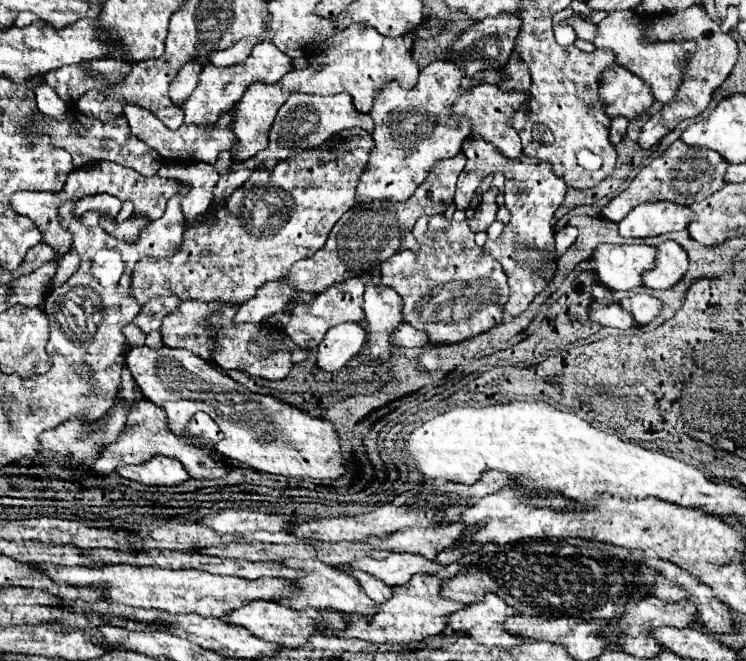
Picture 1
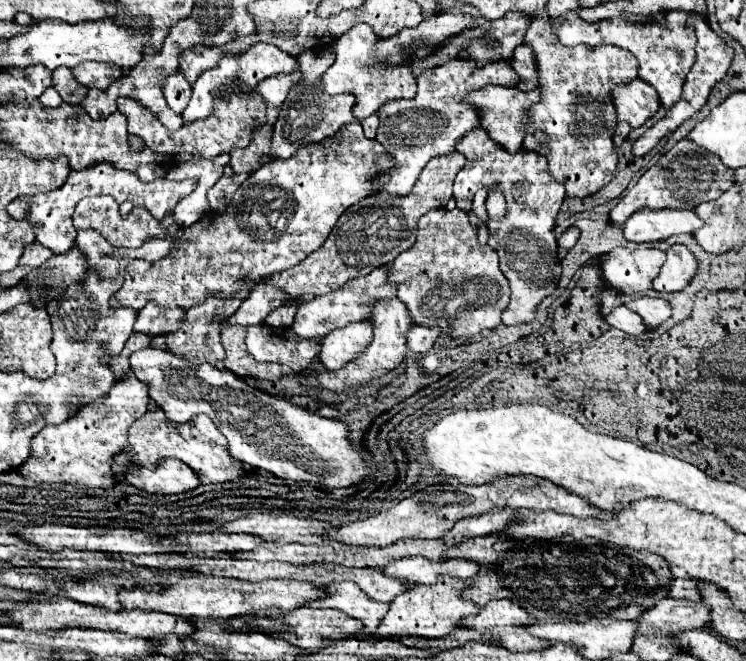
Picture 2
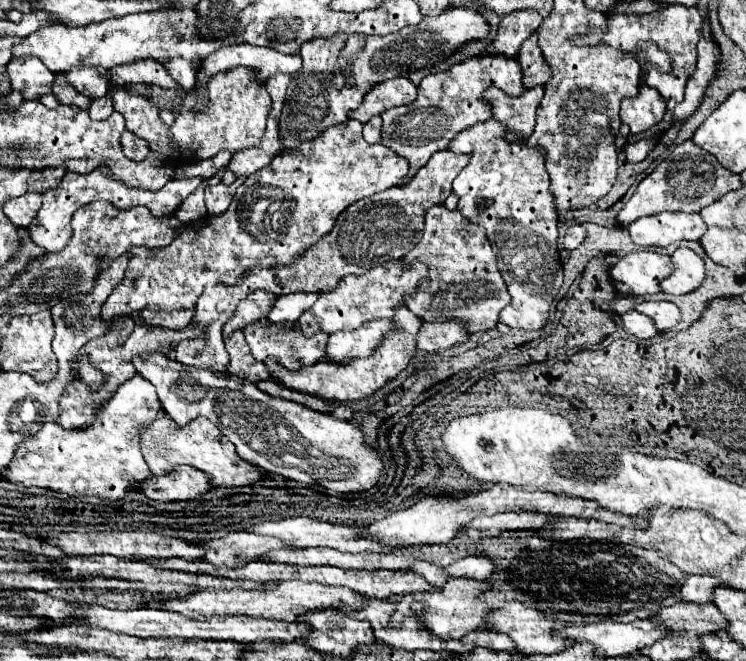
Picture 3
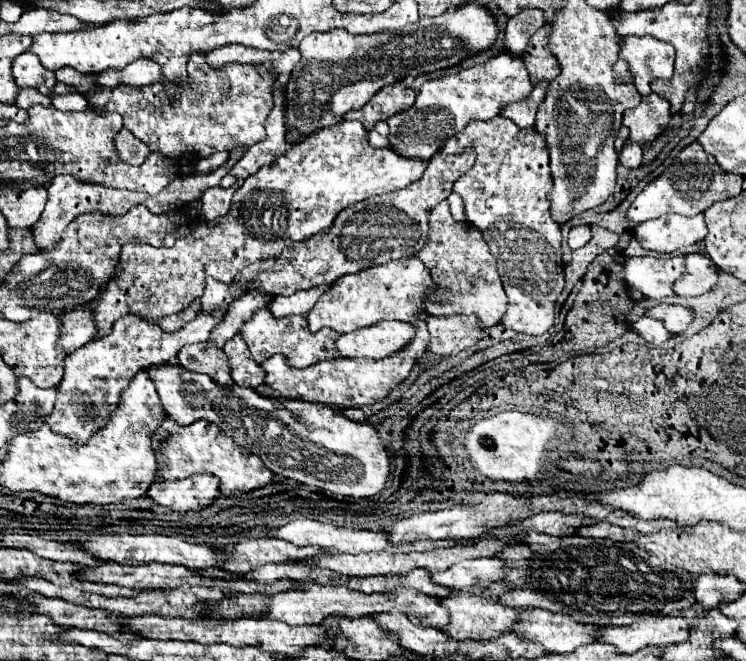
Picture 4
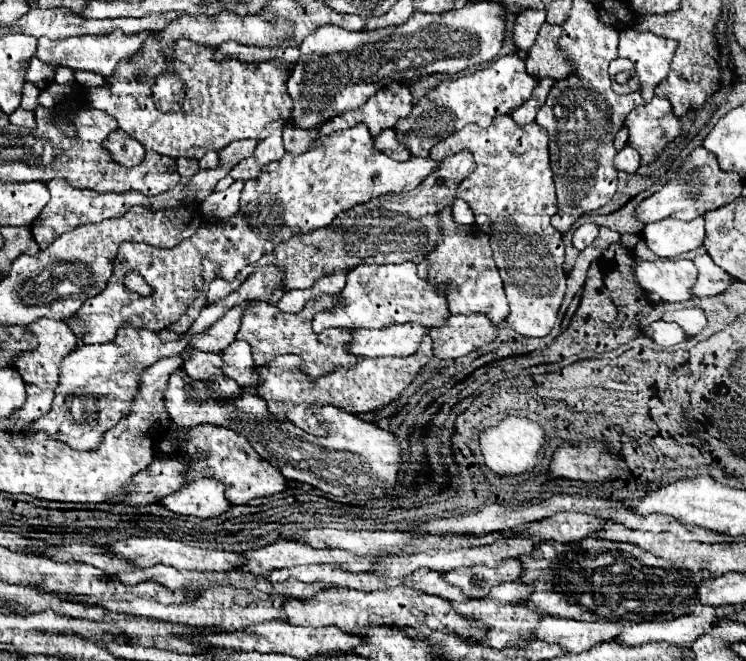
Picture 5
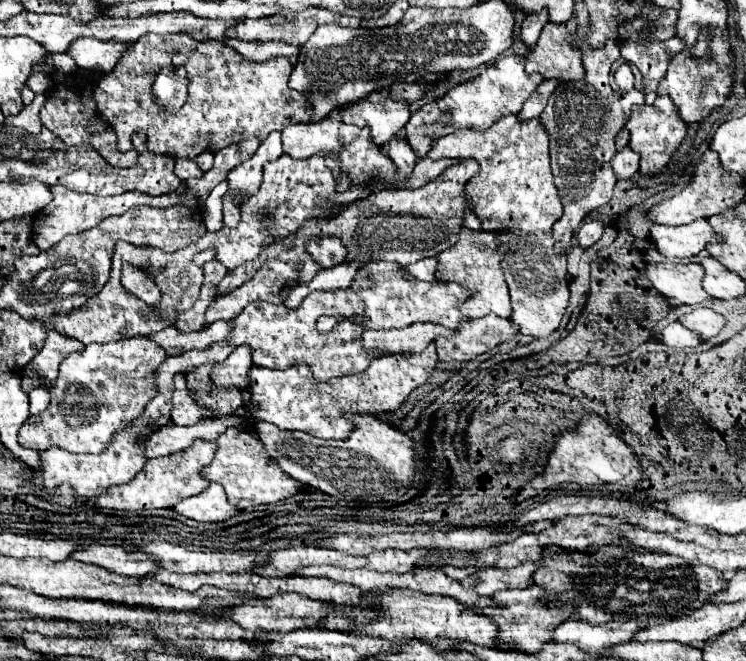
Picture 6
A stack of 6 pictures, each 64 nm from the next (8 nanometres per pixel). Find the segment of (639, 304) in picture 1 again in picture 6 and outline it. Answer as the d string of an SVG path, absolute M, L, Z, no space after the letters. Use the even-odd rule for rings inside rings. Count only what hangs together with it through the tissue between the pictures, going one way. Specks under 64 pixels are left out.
M696 308L684 316L678 318L680 324L684 324L686 328L694 330L696 334L700 334L702 338L710 338L714 334L718 334L718 330L724 326L724 318L720 318L716 312L708 310L708 308Z

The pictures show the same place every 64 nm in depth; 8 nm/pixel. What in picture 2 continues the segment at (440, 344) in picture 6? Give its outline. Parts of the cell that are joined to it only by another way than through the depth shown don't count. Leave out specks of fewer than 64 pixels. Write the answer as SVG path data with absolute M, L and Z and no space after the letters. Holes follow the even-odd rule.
M412 326L406 334L406 346L414 352L428 352L434 342L442 338L436 328L422 328L422 326Z

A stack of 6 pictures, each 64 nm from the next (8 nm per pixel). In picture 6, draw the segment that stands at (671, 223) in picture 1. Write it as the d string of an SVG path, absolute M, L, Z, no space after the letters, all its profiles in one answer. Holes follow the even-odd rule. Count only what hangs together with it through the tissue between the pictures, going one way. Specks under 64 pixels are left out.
M698 218L684 226L654 224L650 228L650 240L664 258L680 260L704 250L706 244L716 240L716 234L704 218Z

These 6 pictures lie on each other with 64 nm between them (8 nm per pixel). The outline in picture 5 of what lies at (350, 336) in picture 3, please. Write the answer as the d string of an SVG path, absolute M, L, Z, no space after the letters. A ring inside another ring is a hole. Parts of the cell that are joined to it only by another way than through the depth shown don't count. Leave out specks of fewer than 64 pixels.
M392 324L380 330L354 330L352 340L344 348L362 358L410 356L418 350L426 332L428 328L422 324Z

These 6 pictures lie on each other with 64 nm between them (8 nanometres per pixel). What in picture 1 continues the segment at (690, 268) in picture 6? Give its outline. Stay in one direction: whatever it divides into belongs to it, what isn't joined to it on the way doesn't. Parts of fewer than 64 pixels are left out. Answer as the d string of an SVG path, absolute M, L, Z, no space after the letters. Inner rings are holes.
M598 244L592 252L598 282L610 290L640 286L640 274L652 268L656 248L646 244Z

